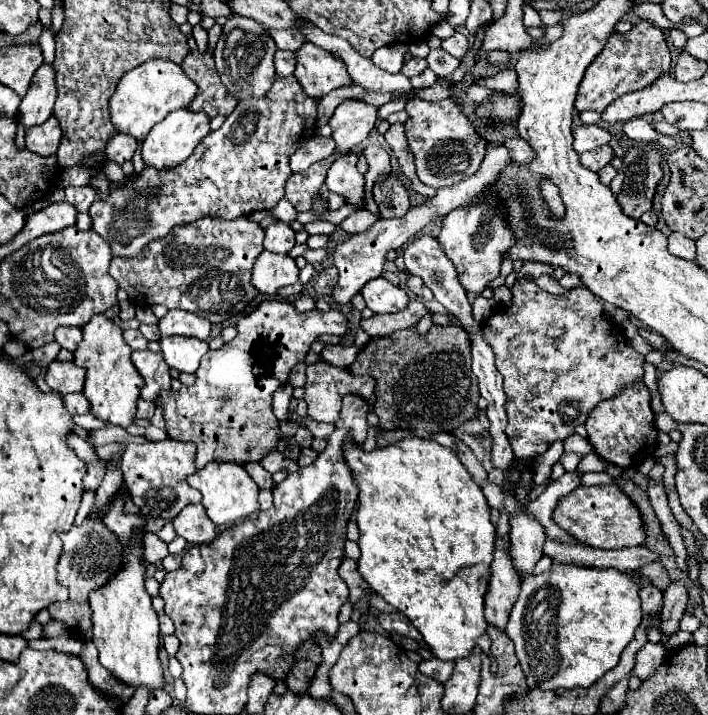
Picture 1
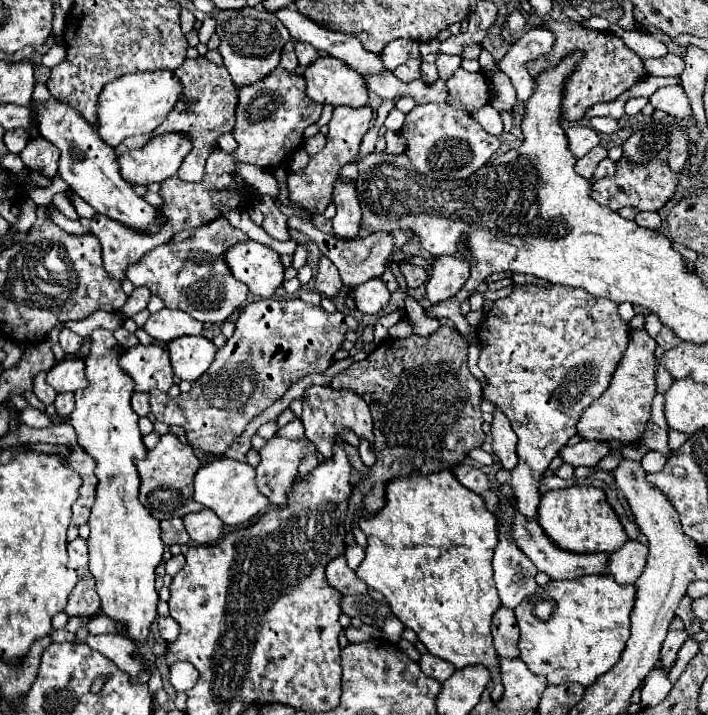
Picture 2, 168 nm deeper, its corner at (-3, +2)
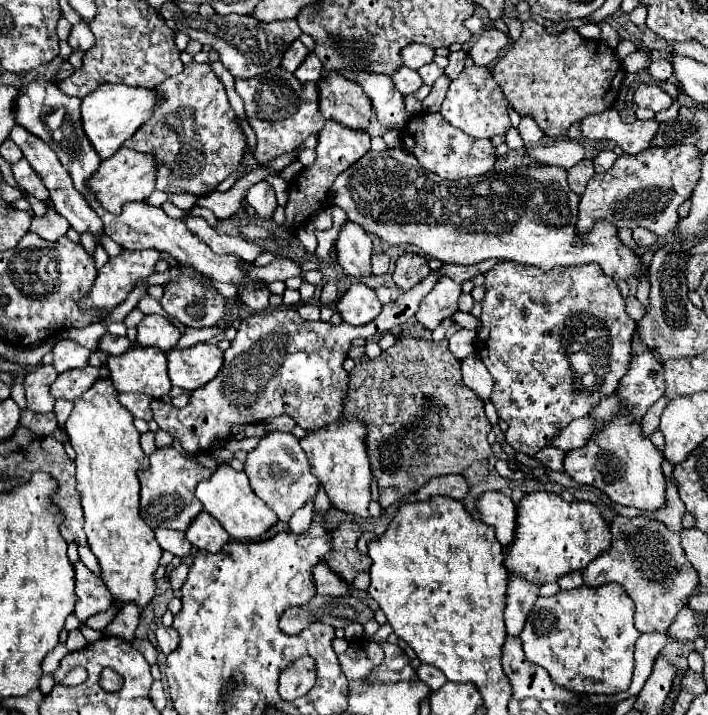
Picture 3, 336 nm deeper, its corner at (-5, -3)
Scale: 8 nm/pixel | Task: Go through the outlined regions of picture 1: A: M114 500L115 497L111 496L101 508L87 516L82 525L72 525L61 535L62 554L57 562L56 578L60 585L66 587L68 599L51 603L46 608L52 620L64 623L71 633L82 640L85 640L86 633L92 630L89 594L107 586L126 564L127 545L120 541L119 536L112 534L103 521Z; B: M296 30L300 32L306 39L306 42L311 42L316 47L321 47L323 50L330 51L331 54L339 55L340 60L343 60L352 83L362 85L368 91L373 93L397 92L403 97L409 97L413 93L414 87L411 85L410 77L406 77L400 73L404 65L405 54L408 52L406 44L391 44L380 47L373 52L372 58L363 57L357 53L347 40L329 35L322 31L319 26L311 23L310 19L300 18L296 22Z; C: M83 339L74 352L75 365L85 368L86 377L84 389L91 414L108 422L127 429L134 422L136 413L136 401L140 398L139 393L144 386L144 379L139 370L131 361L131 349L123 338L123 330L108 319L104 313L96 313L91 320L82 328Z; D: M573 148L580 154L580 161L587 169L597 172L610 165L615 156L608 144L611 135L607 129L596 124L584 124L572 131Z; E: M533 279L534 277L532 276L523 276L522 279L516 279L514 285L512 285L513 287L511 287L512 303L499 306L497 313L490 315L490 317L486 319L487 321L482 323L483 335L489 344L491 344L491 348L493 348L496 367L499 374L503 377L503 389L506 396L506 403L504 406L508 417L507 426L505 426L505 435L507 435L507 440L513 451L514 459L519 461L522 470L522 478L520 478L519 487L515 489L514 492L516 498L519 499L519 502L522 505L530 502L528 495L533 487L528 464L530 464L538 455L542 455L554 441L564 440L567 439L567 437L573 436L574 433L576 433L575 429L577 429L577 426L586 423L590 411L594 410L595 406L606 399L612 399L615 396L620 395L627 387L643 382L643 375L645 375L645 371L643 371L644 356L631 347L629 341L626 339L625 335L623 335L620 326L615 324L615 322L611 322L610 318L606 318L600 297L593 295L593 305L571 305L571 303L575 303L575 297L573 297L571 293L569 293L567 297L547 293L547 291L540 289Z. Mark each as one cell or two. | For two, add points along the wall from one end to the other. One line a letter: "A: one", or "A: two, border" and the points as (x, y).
A: one
B: two, border (372, 58), (371, 61), (380, 68), (392, 73), (399, 72)
C: one
D: two, border (607, 144), (597, 146), (580, 154)
E: one

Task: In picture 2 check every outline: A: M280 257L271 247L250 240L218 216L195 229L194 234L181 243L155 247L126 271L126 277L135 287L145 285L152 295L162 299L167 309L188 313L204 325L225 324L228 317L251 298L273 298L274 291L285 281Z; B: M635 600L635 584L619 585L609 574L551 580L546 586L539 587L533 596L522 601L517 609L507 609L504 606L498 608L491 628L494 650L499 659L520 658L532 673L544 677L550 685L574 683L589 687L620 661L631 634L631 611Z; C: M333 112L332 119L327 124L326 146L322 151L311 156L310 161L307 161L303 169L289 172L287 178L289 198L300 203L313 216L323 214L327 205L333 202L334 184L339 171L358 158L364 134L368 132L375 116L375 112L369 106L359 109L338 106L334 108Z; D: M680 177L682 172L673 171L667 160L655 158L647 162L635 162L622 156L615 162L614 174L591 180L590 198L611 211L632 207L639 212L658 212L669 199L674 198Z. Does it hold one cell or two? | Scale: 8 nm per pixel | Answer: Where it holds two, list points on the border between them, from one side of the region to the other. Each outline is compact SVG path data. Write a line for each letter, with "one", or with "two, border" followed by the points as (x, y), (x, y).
A: two, border (248, 239), (232, 244), (222, 254), (222, 259), (228, 270), (245, 286), (250, 298)
B: two, border (514, 610), (518, 628), (517, 647), (519, 649), (519, 657)
C: one
D: one

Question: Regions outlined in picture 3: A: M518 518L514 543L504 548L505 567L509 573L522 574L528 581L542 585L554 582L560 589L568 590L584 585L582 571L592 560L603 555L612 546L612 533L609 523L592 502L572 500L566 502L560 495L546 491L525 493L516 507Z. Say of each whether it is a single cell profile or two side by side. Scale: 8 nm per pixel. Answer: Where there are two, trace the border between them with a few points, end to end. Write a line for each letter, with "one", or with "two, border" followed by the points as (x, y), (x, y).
A: two, border (580, 571), (572, 570), (563, 573), (556, 580), (557, 582)

